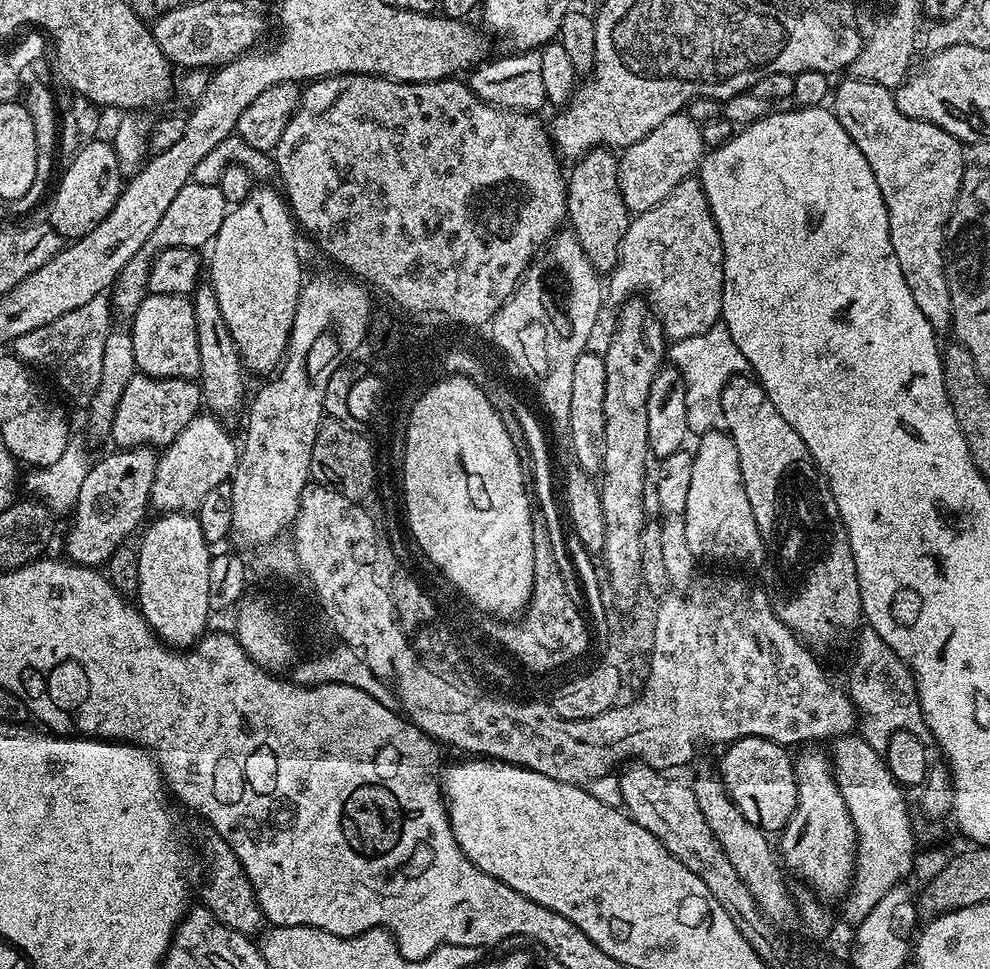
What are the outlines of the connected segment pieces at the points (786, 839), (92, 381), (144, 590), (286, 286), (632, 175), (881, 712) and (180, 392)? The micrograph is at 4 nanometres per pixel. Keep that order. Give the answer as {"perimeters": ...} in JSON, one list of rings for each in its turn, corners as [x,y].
{"perimeters":[[[[827,751],[804,752],[800,757],[795,757],[794,763],[798,781],[798,802],[790,822],[779,833],[778,852],[782,857],[783,867],[789,873],[792,871],[798,879],[805,880],[817,897],[828,902],[836,899],[839,901],[847,896],[856,869],[854,822],[838,790],[838,782],[832,773],[832,761]]],[[[95,296],[86,306],[78,306],[78,310],[70,310],[70,314],[62,314],[62,318],[54,318],[54,322],[46,322],[46,326],[38,326],[38,330],[19,336],[14,342],[14,355],[37,373],[45,372],[80,406],[87,405],[94,390],[98,390],[98,382],[102,382],[102,354],[106,338],[114,328],[112,316],[114,310],[109,297]]],[[[169,512],[155,517],[157,520],[143,529],[144,537],[138,543],[138,607],[144,621],[169,648],[187,650],[205,635],[210,606],[210,562],[213,553],[202,538],[202,526],[195,515]]],[[[268,186],[253,187],[251,194],[229,211],[222,222],[222,230],[218,230],[218,234],[212,239],[210,283],[245,369],[249,373],[272,374],[279,369],[284,354],[288,351],[288,339],[294,326],[294,310],[300,301],[300,289],[305,283],[306,275],[300,269],[300,252],[296,249],[298,225],[285,197],[277,189],[276,193],[274,189],[264,187]]],[[[677,114],[666,118],[662,126],[650,130],[646,138],[634,142],[623,149],[618,156],[618,182],[620,193],[629,213],[639,214],[650,210],[678,182],[689,179],[699,169],[700,161],[706,155],[701,125],[691,120],[687,114]]],[[[861,627],[855,640],[856,657],[848,672],[846,691],[856,708],[858,734],[870,746],[874,746],[876,752],[884,754],[887,753],[890,738],[895,732],[901,731],[903,724],[900,723],[903,720],[923,721],[920,692],[902,658],[898,658],[898,654],[894,654],[894,650],[890,650],[882,638],[878,638],[874,629]]],[[[137,374],[126,382],[122,398],[114,410],[110,439],[117,449],[146,448],[163,450],[174,442],[178,434],[202,408],[200,386],[196,380],[182,378],[154,378]]]]}

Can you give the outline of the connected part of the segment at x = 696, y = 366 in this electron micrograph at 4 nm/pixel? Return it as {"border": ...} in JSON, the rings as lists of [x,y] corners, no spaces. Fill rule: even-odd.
{"border":[[[721,322],[710,326],[702,334],[694,334],[694,338],[682,338],[675,341],[670,348],[671,363],[680,371],[686,386],[686,422],[689,433],[699,434],[719,429],[722,424],[722,390],[731,376],[738,376],[749,371],[746,358],[742,358],[742,350],[734,346],[734,338],[730,338],[730,330]]]}

